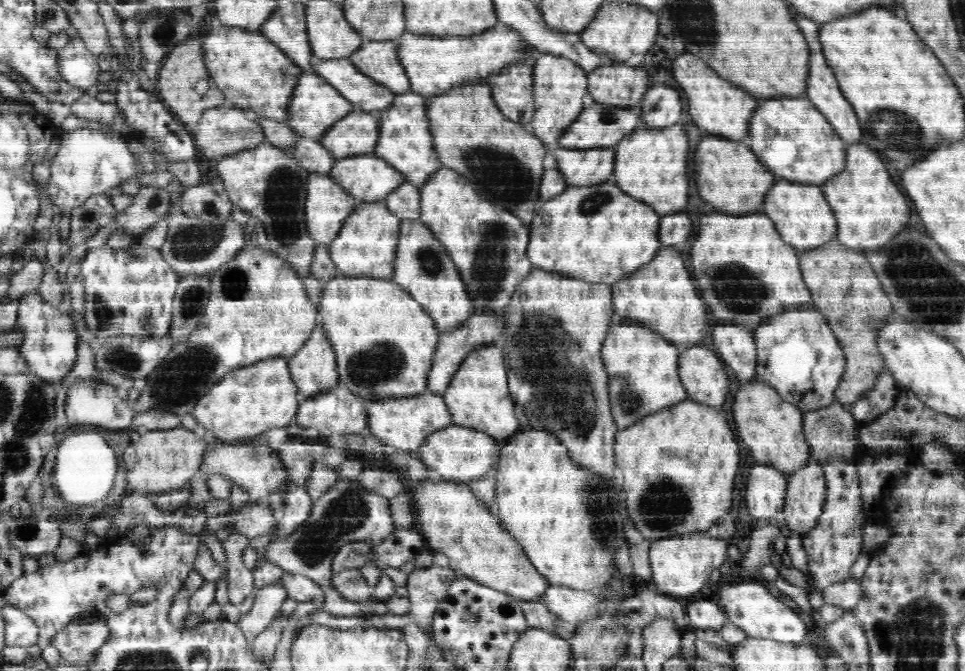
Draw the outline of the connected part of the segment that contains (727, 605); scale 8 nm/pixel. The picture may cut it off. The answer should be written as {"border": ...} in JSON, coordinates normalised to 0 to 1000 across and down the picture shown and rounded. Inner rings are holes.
{"border":[[[769,866],[767,870],[754,870],[744,875],[745,900],[753,911],[754,923],[759,930],[771,939],[775,949],[798,952],[807,957],[834,957],[837,936],[829,921],[827,909],[815,906],[815,897],[806,891],[785,867]]]}

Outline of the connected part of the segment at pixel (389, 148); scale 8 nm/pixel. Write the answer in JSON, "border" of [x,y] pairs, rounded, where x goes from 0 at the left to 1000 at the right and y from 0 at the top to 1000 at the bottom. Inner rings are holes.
{"border":[[[425,134],[411,140],[405,159],[391,168],[394,177],[394,203],[388,230],[401,238],[419,261],[423,273],[432,279],[441,274],[442,268],[459,247],[455,228],[451,225],[442,149],[442,145]]]}

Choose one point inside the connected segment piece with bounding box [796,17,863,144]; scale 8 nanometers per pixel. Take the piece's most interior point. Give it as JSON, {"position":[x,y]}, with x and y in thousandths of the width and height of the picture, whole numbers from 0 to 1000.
{"position":[852,133]}

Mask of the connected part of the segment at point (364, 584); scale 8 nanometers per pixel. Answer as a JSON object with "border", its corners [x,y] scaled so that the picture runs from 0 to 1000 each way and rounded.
{"border":[[[373,846],[345,854],[343,870],[355,891],[365,897],[379,897],[385,888],[388,878],[381,869],[380,860],[375,860]]]}

